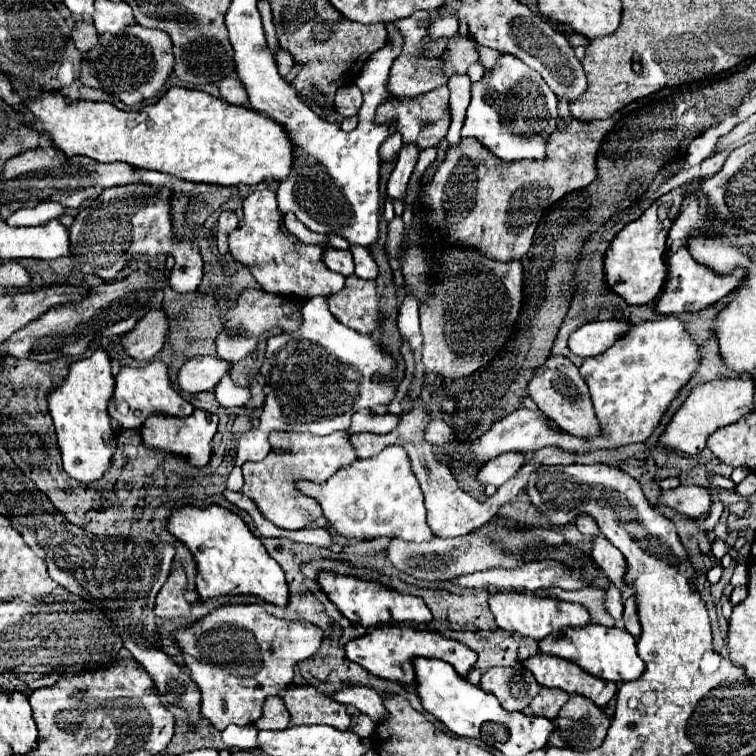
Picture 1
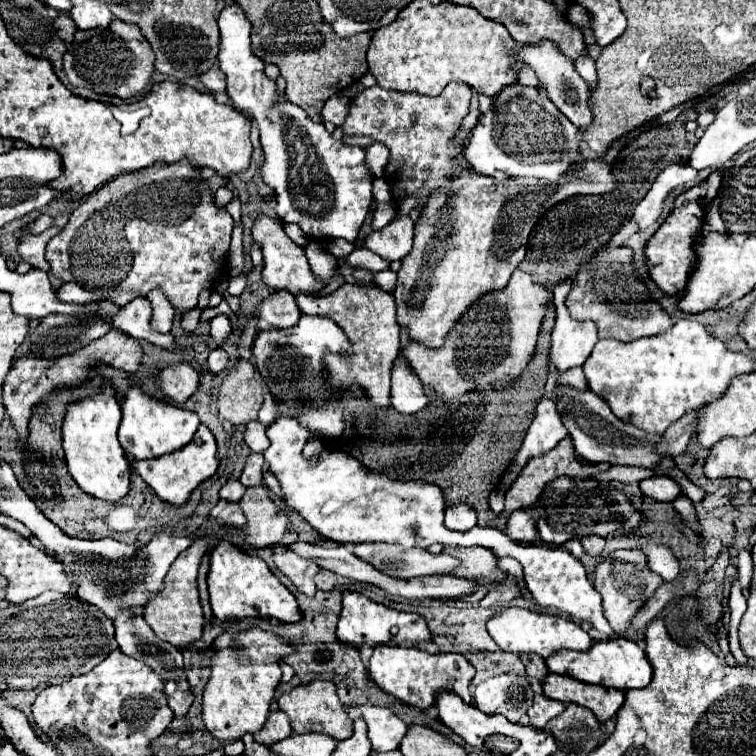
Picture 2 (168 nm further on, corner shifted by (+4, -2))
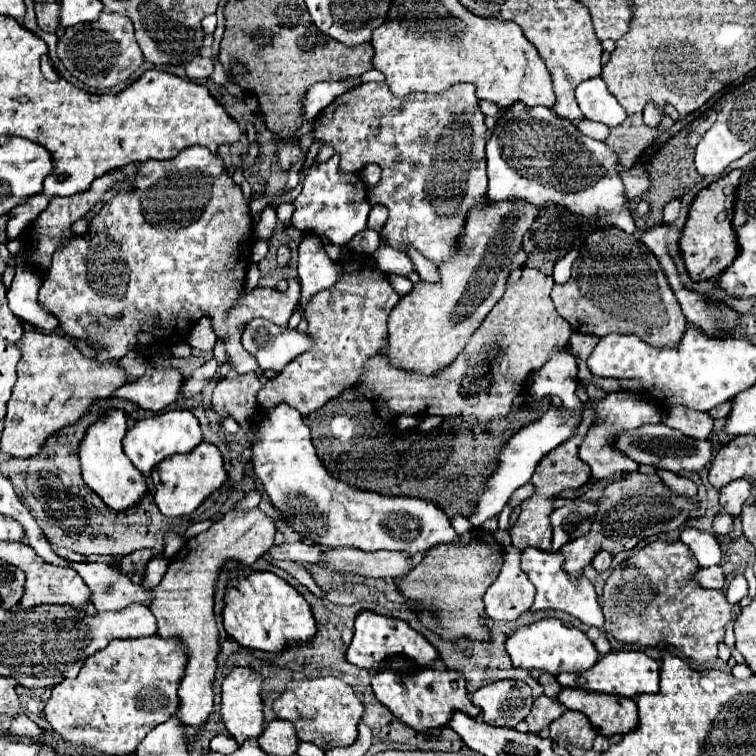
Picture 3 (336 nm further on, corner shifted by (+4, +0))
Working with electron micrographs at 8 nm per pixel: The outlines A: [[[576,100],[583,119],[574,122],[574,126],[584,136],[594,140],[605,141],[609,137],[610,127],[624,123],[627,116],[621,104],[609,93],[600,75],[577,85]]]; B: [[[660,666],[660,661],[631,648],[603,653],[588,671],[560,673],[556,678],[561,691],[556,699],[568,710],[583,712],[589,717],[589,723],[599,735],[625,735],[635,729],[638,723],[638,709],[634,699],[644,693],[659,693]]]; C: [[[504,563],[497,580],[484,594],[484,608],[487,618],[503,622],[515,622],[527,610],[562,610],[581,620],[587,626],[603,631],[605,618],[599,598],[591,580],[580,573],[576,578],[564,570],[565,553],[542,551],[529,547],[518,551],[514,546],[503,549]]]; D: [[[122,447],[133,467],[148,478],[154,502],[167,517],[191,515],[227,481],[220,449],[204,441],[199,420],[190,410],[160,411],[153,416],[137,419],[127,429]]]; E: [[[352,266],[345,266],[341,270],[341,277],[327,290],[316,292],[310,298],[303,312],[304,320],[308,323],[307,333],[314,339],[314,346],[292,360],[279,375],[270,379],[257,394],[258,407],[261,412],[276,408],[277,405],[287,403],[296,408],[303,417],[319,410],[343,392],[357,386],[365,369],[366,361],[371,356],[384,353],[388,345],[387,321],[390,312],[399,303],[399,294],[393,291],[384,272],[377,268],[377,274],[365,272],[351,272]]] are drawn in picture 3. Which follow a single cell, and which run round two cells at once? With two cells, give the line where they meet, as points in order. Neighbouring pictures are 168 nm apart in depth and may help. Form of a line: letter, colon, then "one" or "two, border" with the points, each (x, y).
A: two, border (583, 117), (597, 121), (610, 126)
B: two, border (561, 687), (576, 687), (580, 690), (624, 695), (627, 698), (633, 699)
C: two, border (522, 551), (520, 567), (535, 589), (530, 608)
D: two, border (203, 441), (190, 451), (169, 455), (164, 458), (149, 473), (148, 478)
E: one

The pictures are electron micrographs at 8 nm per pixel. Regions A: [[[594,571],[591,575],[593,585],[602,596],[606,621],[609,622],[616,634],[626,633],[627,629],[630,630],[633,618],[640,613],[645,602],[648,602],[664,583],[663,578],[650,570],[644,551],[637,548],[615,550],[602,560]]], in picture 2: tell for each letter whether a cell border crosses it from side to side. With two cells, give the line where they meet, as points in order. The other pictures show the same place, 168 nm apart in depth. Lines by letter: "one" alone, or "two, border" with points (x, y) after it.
A: one

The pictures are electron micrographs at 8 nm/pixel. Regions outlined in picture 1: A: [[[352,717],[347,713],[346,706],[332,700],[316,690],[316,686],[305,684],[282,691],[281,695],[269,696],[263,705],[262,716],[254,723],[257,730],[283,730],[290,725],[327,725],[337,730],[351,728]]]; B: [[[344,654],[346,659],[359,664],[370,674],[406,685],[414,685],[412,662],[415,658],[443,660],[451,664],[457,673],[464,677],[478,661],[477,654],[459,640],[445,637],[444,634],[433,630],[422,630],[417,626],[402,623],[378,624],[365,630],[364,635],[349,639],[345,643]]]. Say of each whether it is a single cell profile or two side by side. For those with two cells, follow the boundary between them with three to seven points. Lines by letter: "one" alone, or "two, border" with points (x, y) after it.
A: two, border (281, 695), (282, 702), (289, 714), (290, 724)
B: one

